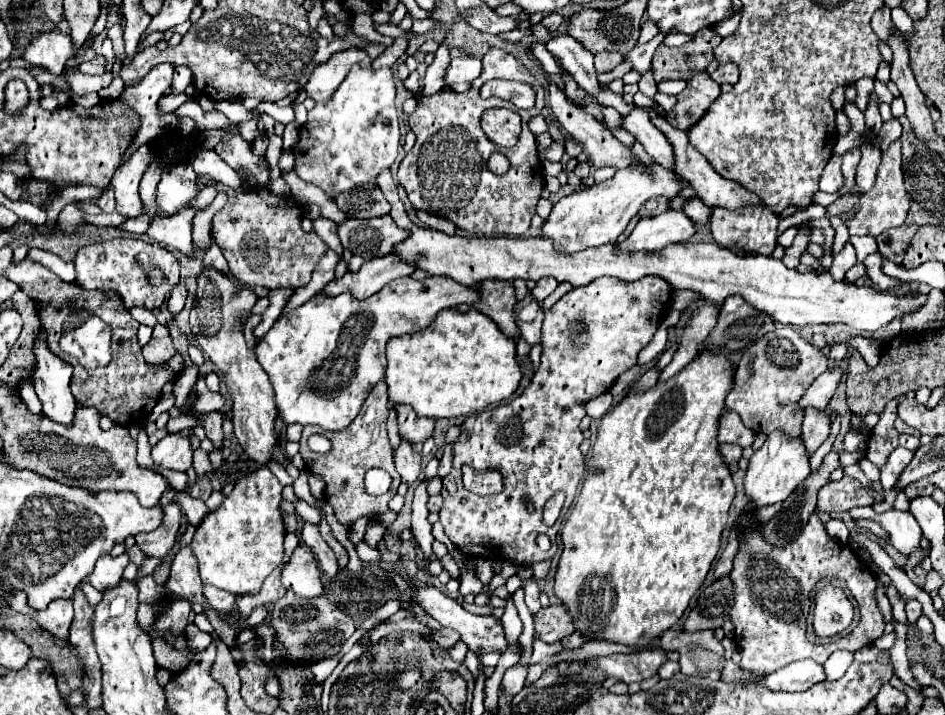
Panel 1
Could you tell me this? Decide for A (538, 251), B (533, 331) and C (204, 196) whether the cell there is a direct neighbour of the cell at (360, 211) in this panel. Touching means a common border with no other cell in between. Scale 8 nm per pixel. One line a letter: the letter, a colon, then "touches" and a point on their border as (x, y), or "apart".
A: touches (383, 195)
B: apart
C: apart

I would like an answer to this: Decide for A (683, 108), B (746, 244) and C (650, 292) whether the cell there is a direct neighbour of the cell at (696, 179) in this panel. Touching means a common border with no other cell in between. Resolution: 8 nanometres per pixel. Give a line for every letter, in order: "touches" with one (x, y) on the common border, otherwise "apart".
A: touches (673, 126)
B: touches (736, 209)
C: apart

